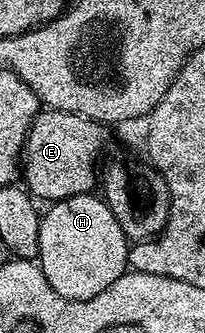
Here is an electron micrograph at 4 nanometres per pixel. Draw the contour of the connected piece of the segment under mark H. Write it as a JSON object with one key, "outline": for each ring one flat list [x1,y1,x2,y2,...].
{"outline":[[90,194,54,200,46,208,49,209,41,212,37,260,47,282,51,282,51,286,56,292,63,294,63,298,95,298,95,294,107,290,107,286,111,286,111,282,115,282,115,278,122,276,129,268,131,241,125,237,119,222,115,222,115,214,111,214,100,195]]}

